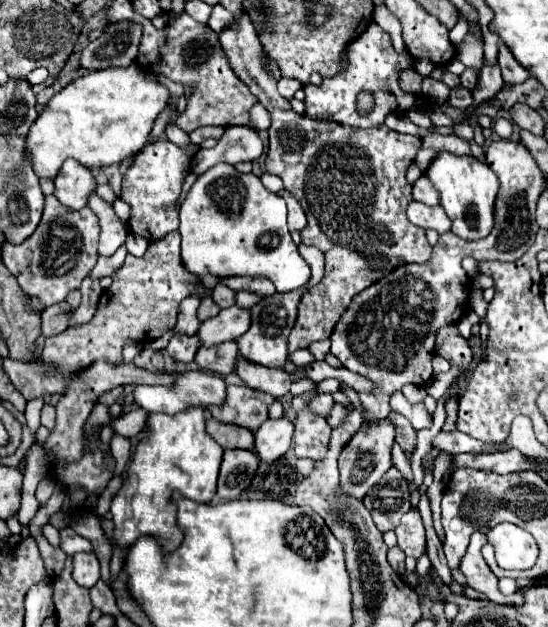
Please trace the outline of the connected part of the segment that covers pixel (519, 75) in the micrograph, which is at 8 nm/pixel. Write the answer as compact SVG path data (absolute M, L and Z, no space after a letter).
M500 42L498 48L500 48L500 50L498 50L498 66L500 66L500 70L502 70L504 82L510 84L510 86L516 86L516 84L524 82L524 80L530 76L530 72L524 70L524 68L516 62L516 58L512 56L512 52L508 50L508 46L506 46L504 42Z

